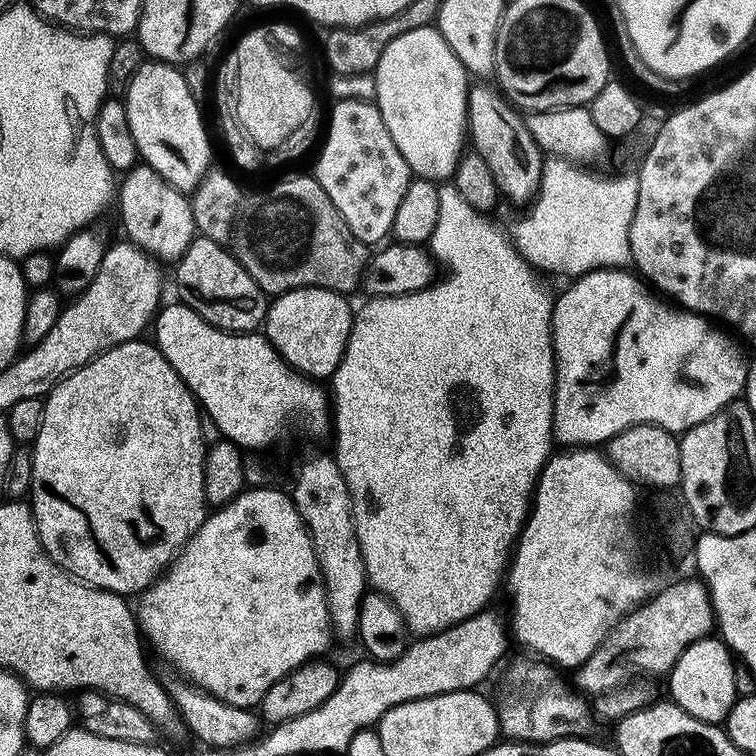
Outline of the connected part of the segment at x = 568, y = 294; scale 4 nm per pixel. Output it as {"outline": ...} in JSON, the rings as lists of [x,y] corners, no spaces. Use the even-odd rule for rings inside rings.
{"outline":[[[597,268],[585,272],[583,276],[575,277],[569,284],[572,285],[560,297],[558,295],[555,297],[552,306],[552,349],[556,355],[556,393],[552,403],[552,434],[557,445],[567,446],[569,449],[604,446],[622,430],[635,424],[656,424],[667,432],[683,434],[696,424],[709,420],[716,412],[721,412],[727,404],[732,403],[745,391],[748,382],[748,364],[740,353],[739,346],[727,336],[729,333],[719,332],[716,329],[719,327],[711,319],[697,316],[695,312],[689,312],[657,298],[639,275],[619,268]]]}

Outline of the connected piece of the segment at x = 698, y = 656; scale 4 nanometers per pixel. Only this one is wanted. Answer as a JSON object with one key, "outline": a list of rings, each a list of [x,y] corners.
{"outline":[[[705,638],[694,641],[682,653],[678,662],[672,667],[666,683],[672,691],[670,693],[672,703],[682,706],[686,714],[707,724],[723,725],[728,719],[730,710],[738,701],[737,675],[738,668],[734,663],[732,649],[719,638]]]}

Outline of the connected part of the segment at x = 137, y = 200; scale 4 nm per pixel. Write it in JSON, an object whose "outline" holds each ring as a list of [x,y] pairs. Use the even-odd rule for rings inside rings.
{"outline":[[[143,162],[123,173],[121,180],[124,181],[118,184],[118,204],[120,200],[120,220],[128,235],[125,237],[157,262],[179,260],[197,235],[189,197],[167,184]]]}

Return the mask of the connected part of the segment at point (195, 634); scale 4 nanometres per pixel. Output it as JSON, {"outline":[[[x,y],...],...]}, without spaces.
{"outline":[[[265,486],[265,487],[249,487],[247,490],[240,493],[239,496],[236,496],[229,504],[224,505],[222,508],[215,509],[211,514],[205,515],[204,521],[200,529],[194,533],[191,538],[188,540],[187,544],[184,545],[183,550],[176,555],[175,560],[168,565],[164,570],[164,574],[159,576],[154,583],[148,587],[148,591],[143,593],[139,597],[140,608],[138,604],[138,623],[140,625],[140,631],[142,633],[143,639],[156,647],[156,652],[165,660],[168,664],[173,664],[171,666],[180,676],[187,680],[190,684],[196,685],[201,688],[202,691],[209,692],[210,695],[216,696],[218,699],[221,699],[224,703],[233,704],[235,707],[255,709],[260,703],[260,699],[263,698],[266,693],[270,690],[270,686],[274,686],[278,683],[279,680],[284,679],[289,672],[295,670],[295,668],[300,667],[302,664],[309,663],[317,658],[323,657],[325,654],[324,651],[331,646],[332,640],[334,641],[334,633],[332,630],[332,623],[330,622],[330,614],[328,613],[328,603],[326,602],[326,594],[324,593],[324,579],[320,573],[320,567],[318,566],[318,558],[316,557],[316,551],[312,545],[312,539],[308,533],[308,528],[304,524],[304,519],[298,514],[296,509],[296,503],[292,500],[291,495],[287,491],[279,492],[278,489],[274,488],[275,486]]]}

